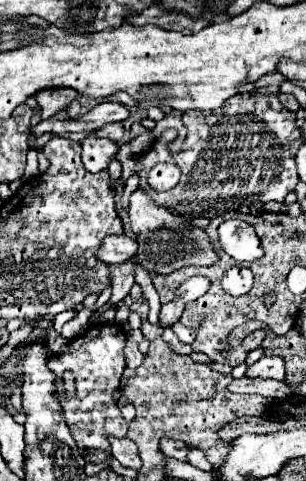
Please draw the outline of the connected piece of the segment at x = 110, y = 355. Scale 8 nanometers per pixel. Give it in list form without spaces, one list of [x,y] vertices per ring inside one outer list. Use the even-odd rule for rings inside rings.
[[[94,324],[88,328],[86,334],[74,338],[64,354],[52,356],[48,360],[48,368],[56,376],[56,388],[60,390],[60,404],[62,412],[66,418],[66,424],[70,426],[70,432],[82,450],[104,450],[108,452],[110,436],[126,436],[126,420],[122,418],[112,392],[120,384],[120,376],[124,370],[124,332],[120,324]],[[64,370],[74,372],[76,376],[76,398],[74,400],[64,400],[62,384],[60,378]]]

